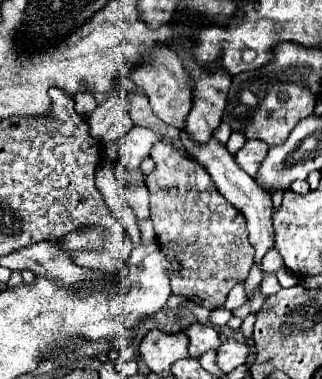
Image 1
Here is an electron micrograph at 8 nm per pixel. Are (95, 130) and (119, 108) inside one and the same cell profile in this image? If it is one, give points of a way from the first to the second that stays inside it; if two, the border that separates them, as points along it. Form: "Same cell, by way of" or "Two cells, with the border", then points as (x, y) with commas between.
Same cell, by way of (114, 113)

